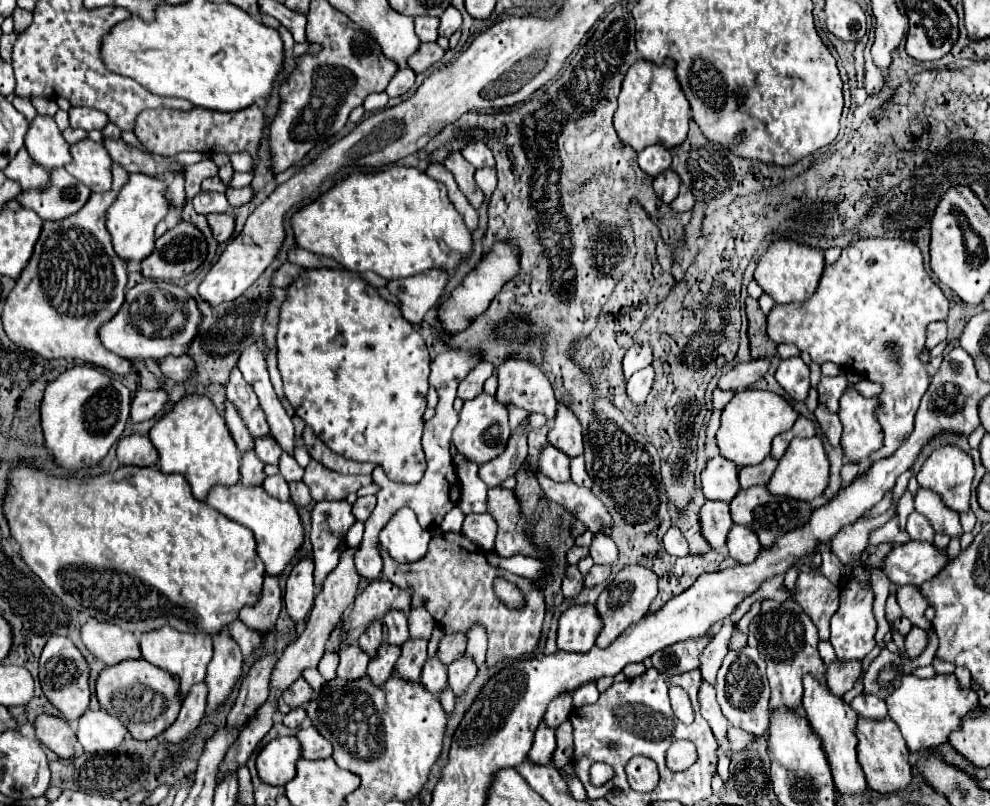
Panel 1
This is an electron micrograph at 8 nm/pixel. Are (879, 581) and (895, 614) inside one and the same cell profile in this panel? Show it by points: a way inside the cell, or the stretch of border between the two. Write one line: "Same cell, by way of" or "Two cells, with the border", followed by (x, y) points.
Two cells, with the border (892, 631), (889, 628), (887, 618), (885, 618), (885, 606), (887, 605), (887, 598), (893, 592)

